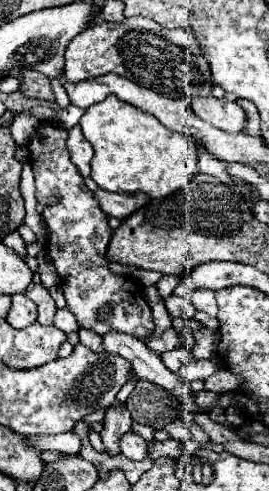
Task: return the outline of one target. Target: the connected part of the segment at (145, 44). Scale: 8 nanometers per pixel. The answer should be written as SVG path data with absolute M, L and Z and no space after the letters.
M128 17L122 23L100 21L88 25L76 35L66 49L66 81L78 83L84 79L116 73L146 85L164 97L194 99L206 97L198 93L200 87L212 87L210 65L190 29L166 29L146 17Z

